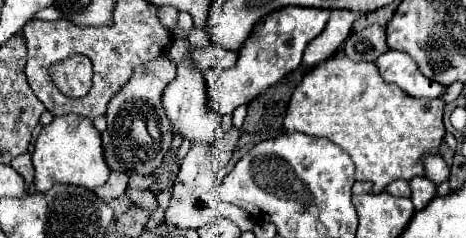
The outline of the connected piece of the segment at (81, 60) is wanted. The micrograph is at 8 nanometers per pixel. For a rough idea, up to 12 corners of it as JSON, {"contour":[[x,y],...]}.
{"contour":[[71,55],[49,67],[51,81],[71,97],[91,89],[91,61]]}

